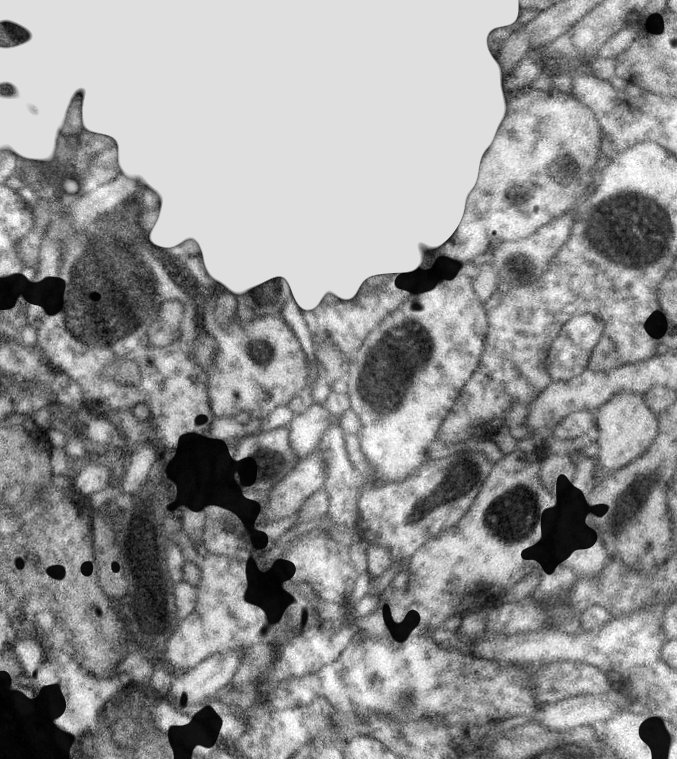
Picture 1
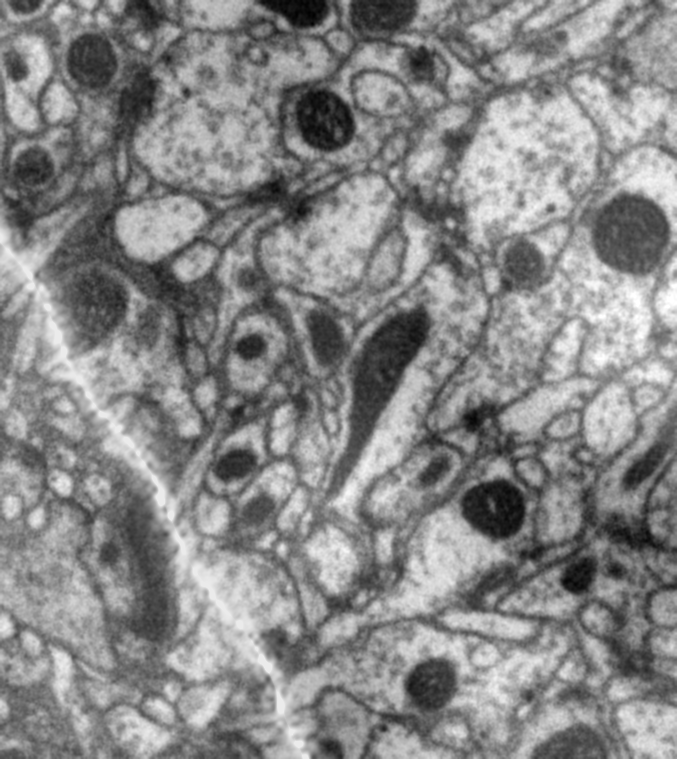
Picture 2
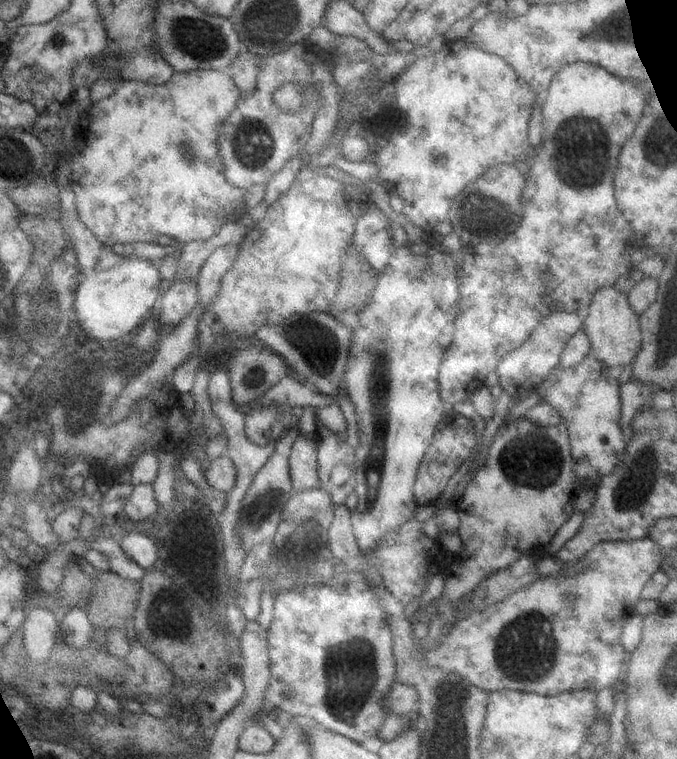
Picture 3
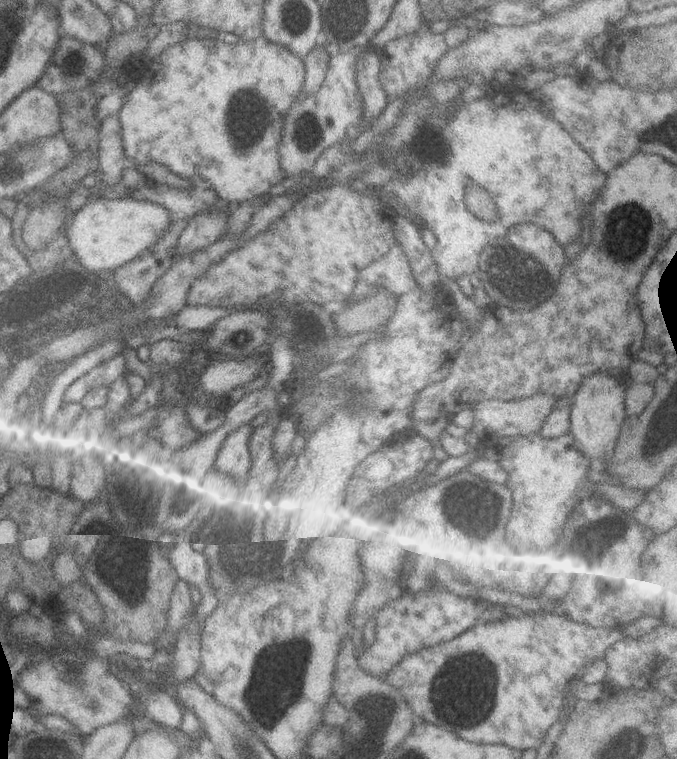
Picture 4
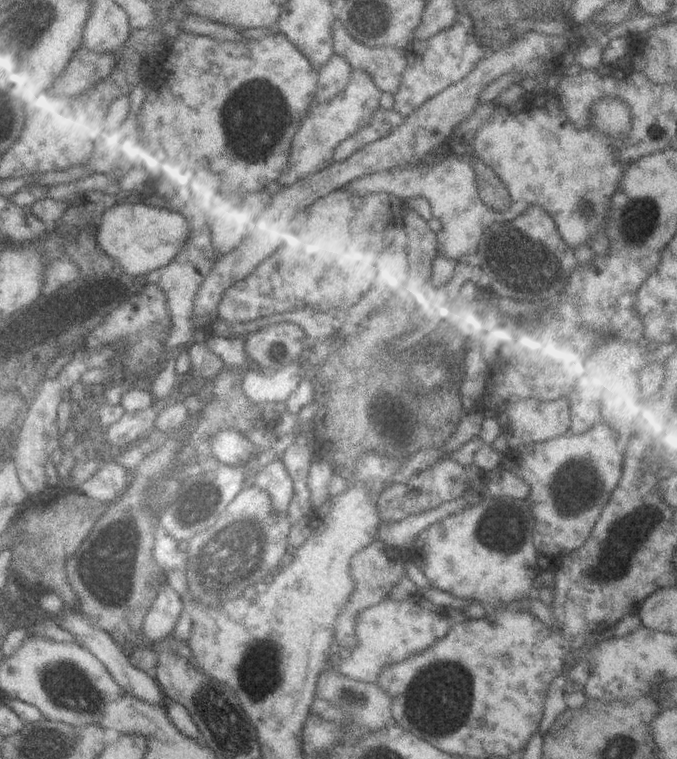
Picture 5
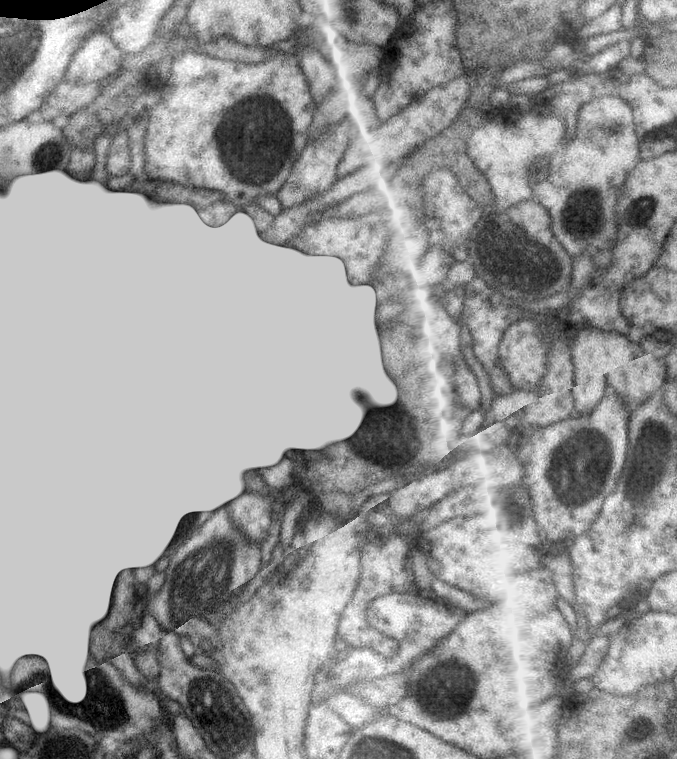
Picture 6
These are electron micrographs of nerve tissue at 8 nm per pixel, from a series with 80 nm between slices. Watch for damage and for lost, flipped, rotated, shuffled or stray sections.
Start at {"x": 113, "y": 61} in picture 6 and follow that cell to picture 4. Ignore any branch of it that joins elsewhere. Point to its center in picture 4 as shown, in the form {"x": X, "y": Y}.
{"x": 79, "y": 20}

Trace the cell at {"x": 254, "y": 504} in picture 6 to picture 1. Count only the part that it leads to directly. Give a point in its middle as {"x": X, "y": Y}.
{"x": 305, "y": 430}

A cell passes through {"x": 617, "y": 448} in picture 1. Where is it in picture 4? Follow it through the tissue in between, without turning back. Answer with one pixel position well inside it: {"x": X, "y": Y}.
{"x": 597, "y": 413}

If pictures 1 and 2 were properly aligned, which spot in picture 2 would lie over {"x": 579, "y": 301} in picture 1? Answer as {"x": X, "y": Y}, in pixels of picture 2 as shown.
{"x": 574, "y": 304}

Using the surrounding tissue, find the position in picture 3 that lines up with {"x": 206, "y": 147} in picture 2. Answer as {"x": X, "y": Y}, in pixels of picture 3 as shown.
{"x": 146, "y": 204}

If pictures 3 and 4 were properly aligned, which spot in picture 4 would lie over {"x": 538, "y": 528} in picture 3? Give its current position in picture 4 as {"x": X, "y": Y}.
{"x": 513, "y": 580}

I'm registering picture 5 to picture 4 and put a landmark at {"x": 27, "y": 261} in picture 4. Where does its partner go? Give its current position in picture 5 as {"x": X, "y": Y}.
{"x": 68, "y": 267}

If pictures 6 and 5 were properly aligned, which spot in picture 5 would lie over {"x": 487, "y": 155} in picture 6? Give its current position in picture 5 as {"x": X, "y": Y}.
{"x": 496, "y": 154}

